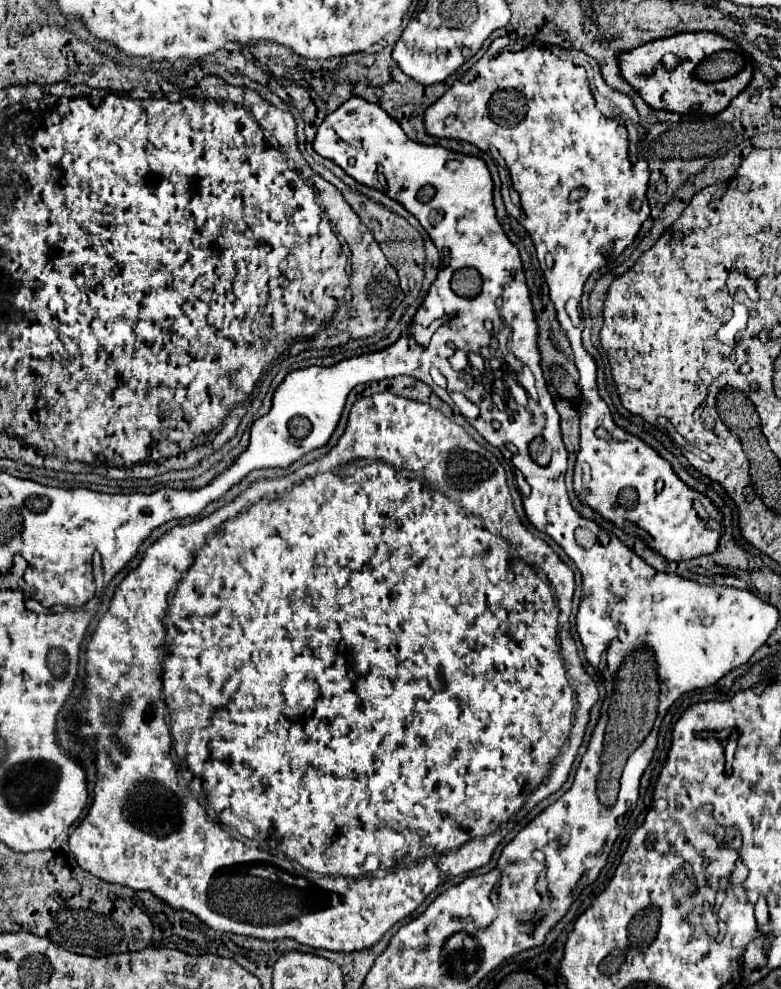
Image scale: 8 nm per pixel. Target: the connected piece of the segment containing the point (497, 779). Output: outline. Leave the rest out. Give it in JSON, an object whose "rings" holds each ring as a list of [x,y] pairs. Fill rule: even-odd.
{"rings":[[[377,393],[377,395],[371,395],[371,397],[359,399],[359,401],[353,405],[353,409],[351,409],[345,433],[341,435],[339,443],[337,443],[323,459],[319,459],[319,461],[315,461],[313,465],[307,465],[307,467],[303,467],[303,469],[299,469],[297,473],[291,473],[291,475],[287,475],[287,477],[279,477],[279,479],[259,479],[259,481],[255,481],[243,495],[239,495],[233,503],[221,507],[219,511],[215,511],[215,513],[211,513],[211,515],[207,515],[207,517],[203,517],[203,519],[199,519],[199,521],[195,521],[195,523],[173,527],[173,529],[167,531],[157,543],[153,543],[153,545],[147,549],[147,553],[145,553],[143,559],[141,559],[141,565],[139,565],[135,571],[131,571],[131,573],[121,581],[121,585],[117,587],[117,591],[115,591],[115,595],[113,595],[113,599],[111,599],[109,611],[107,611],[107,613],[103,615],[103,619],[99,621],[99,625],[97,625],[97,629],[95,629],[95,633],[93,633],[89,645],[87,645],[87,689],[85,689],[85,697],[83,697],[83,701],[81,701],[83,715],[85,715],[87,723],[83,721],[83,725],[81,725],[75,733],[81,735],[81,737],[89,737],[89,739],[95,741],[95,747],[97,747],[97,777],[99,777],[99,781],[95,783],[95,797],[93,797],[93,805],[91,805],[87,817],[85,817],[85,819],[81,821],[81,825],[69,835],[69,847],[71,847],[71,851],[73,851],[75,859],[77,859],[77,863],[79,863],[85,871],[97,875],[99,879],[103,879],[103,881],[107,881],[107,883],[125,885],[125,887],[131,887],[131,889],[137,889],[137,891],[151,891],[153,895],[157,895],[161,901],[165,901],[165,903],[171,905],[173,909],[191,911],[191,913],[197,915],[205,925],[209,925],[211,929],[217,929],[217,931],[231,931],[231,933],[239,933],[239,935],[251,935],[251,937],[259,937],[259,939],[265,939],[265,941],[275,941],[275,939],[291,937],[291,939],[295,939],[295,941],[299,941],[299,943],[303,943],[303,945],[309,945],[309,947],[329,949],[329,951],[345,951],[345,953],[361,951],[361,949],[367,949],[367,947],[375,945],[375,943],[385,935],[385,931],[387,931],[389,927],[393,927],[397,921],[401,921],[401,919],[405,919],[407,915],[411,915],[411,913],[423,903],[423,899],[425,899],[445,877],[461,875],[461,873],[467,873],[467,871],[473,871],[473,869],[479,869],[479,867],[487,865],[489,859],[491,859],[491,853],[495,851],[495,847],[497,847],[499,841],[503,839],[503,829],[499,829],[499,833],[493,833],[493,831],[495,831],[501,823],[507,823],[507,819],[509,819],[523,803],[525,803],[523,810],[529,811],[534,808],[539,801],[543,801],[545,797],[549,797],[551,793],[555,793],[555,791],[567,781],[567,775],[569,775],[569,771],[571,771],[571,763],[575,761],[575,755],[577,755],[579,745],[581,745],[583,735],[585,735],[585,725],[587,725],[587,721],[589,721],[589,709],[591,709],[591,707],[595,705],[595,701],[599,699],[595,681],[593,681],[593,679],[587,675],[587,671],[583,669],[581,659],[579,659],[579,655],[577,655],[575,641],[573,641],[573,637],[571,637],[571,633],[569,633],[569,615],[571,615],[573,591],[575,591],[573,571],[559,559],[559,555],[557,555],[543,539],[539,539],[537,535],[533,535],[531,531],[527,531],[527,527],[521,523],[519,515],[515,513],[513,501],[511,501],[511,493],[509,493],[509,487],[507,487],[505,471],[503,471],[501,465],[497,465],[497,457],[495,457],[491,451],[483,449],[463,427],[455,425],[455,423],[449,421],[441,411],[431,409],[431,407],[425,405],[425,403],[411,401],[411,399],[401,399],[401,397],[391,395],[391,393]],[[355,459],[373,459],[373,461],[383,461],[383,463],[371,463],[371,465],[363,465],[363,467],[349,465],[349,463],[355,461]],[[393,467],[395,467],[395,469],[407,469],[407,471],[421,471],[421,473],[425,475],[425,479],[429,481],[429,485],[433,485],[433,489],[429,489],[429,485],[425,485],[425,483],[419,483],[417,479],[409,479],[405,473],[395,471]],[[281,489],[289,489],[289,491],[285,491],[285,493],[279,495],[277,499],[263,499],[263,501],[261,501],[261,497],[277,495],[277,493],[281,493]],[[511,545],[521,547],[521,559],[523,559],[523,561],[521,561],[519,557],[513,557],[513,547],[511,547]],[[535,571],[551,583],[551,587],[553,587],[553,591],[555,591],[555,597],[557,597],[557,607],[559,607],[559,609],[555,607],[555,599],[553,599],[551,587],[549,587]],[[557,615],[559,615],[561,657],[559,657],[559,647],[557,647]],[[162,646],[165,647],[165,655],[161,662],[159,659],[159,649]],[[565,669],[567,669],[567,673],[569,673],[569,677],[571,677],[571,681],[573,681],[573,689],[569,687]],[[573,691],[575,691],[577,709],[575,709],[575,719],[573,719],[573,729],[571,729],[571,715],[573,715],[573,707],[575,707],[575,703],[573,703]],[[172,749],[177,754],[177,761],[171,757]],[[195,777],[201,779],[201,787],[203,787],[203,794],[206,799],[202,803],[208,803],[208,807],[215,809],[217,821],[207,815],[207,805],[203,807],[204,805],[199,803],[185,787],[179,785],[179,782],[182,782],[182,780],[187,782]],[[223,826],[235,827],[235,829],[241,833],[241,836],[246,838],[246,842],[241,843],[241,841],[233,839],[229,833],[225,833]],[[267,851],[281,851],[281,853],[285,853],[289,859],[297,861],[299,865],[293,865],[293,861],[289,861],[289,859],[285,859],[285,857],[271,855],[271,853],[267,853]],[[431,855],[441,855],[441,857],[437,859],[437,863],[403,865],[403,863],[407,863],[407,861],[417,861],[417,859],[431,857]],[[395,865],[401,865],[401,869],[393,869],[393,873],[387,873],[387,875],[381,877],[381,879],[377,879],[377,877],[359,877],[359,875],[363,875],[363,873],[367,873],[367,871],[391,869],[391,867],[395,867]],[[279,867],[281,867],[283,871],[291,873],[293,877],[299,875],[299,877],[305,877],[305,879],[309,879],[309,881],[279,879]],[[319,873],[323,873],[323,875],[359,877],[359,879],[347,881],[347,879],[337,879],[337,877],[321,877]]]}

